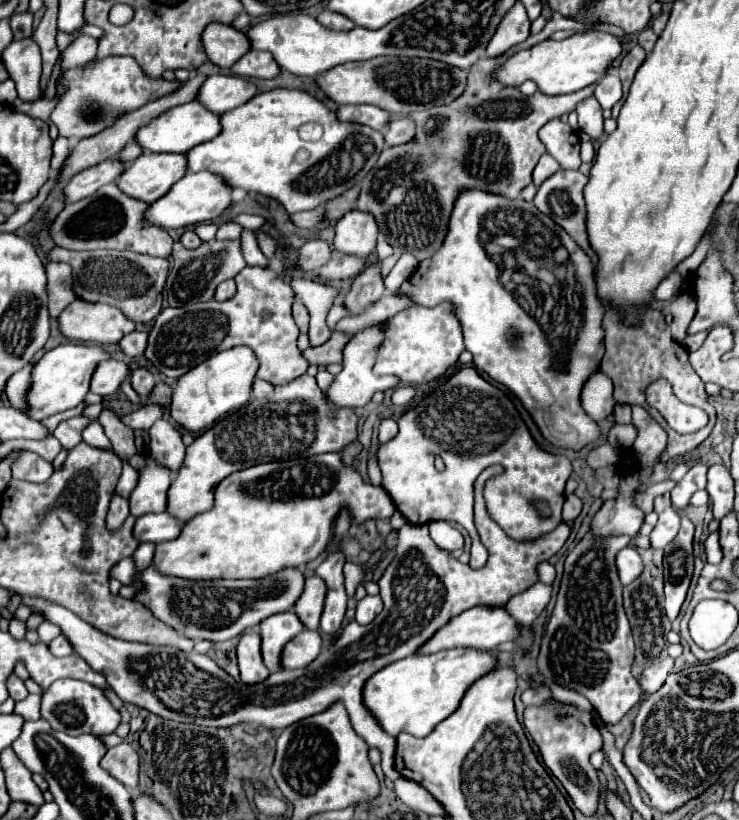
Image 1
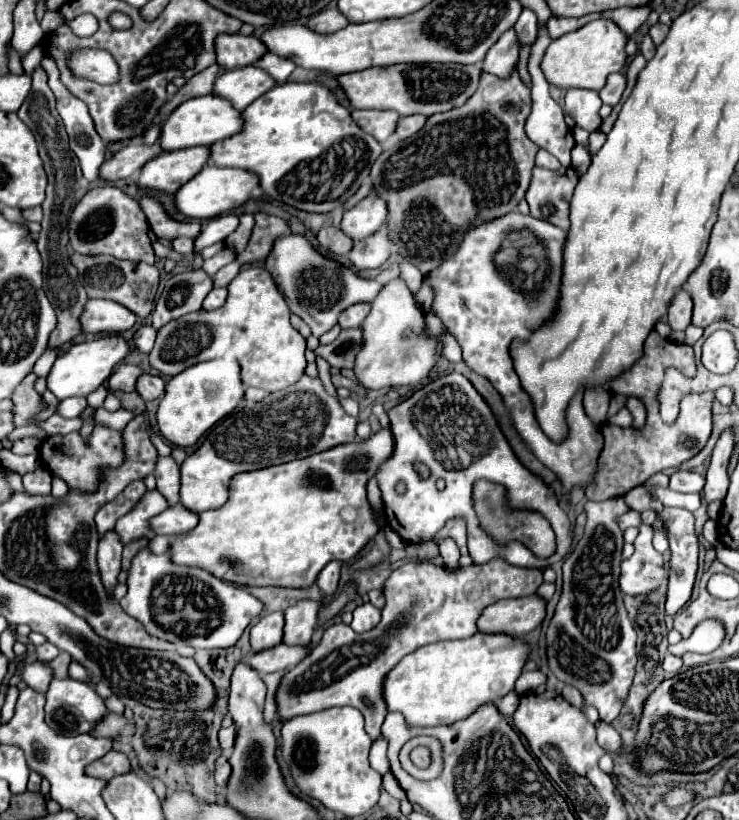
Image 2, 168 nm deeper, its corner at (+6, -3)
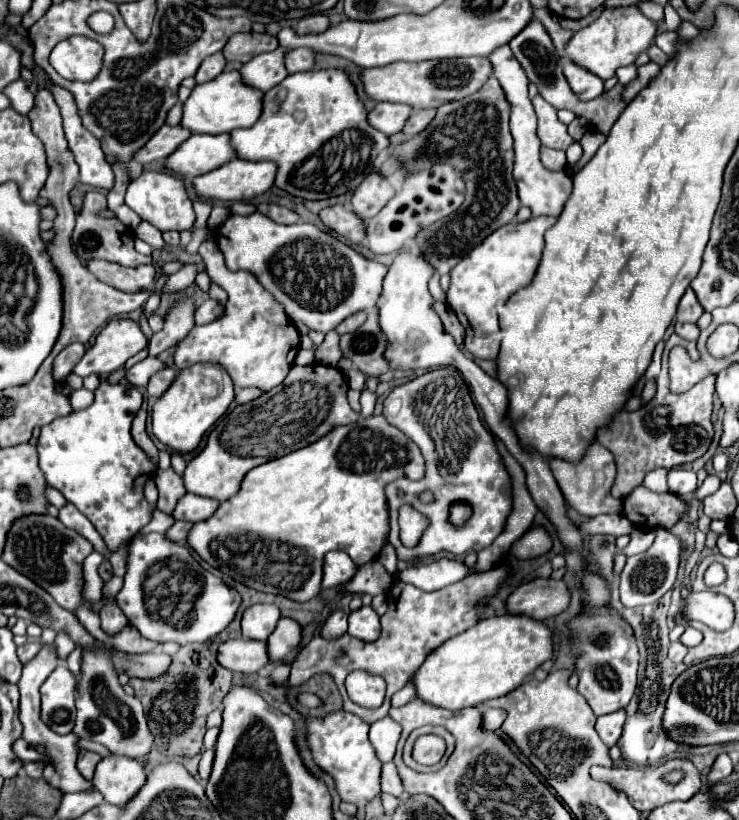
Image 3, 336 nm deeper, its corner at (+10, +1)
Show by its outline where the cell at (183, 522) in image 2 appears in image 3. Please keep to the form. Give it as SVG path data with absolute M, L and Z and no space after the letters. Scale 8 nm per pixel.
M185 493L179 501L177 507L173 511L173 519L175 521L191 521L197 523L201 519L207 519L213 515L213 511L217 509L217 501L209 501L207 497L197 497L193 493Z

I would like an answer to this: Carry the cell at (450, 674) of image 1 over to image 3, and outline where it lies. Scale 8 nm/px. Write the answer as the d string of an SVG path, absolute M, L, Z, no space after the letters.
M497 615L481 619L473 629L447 639L433 649L411 675L417 699L447 711L481 705L517 689L529 673L553 657L553 631L529 617Z

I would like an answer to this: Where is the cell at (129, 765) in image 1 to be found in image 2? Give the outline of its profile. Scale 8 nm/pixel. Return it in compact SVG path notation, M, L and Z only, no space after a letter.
M109 751L109 753L105 753L101 759L89 763L89 765L85 767L85 773L89 773L91 777L105 779L105 781L109 781L109 779L115 777L115 775L129 773L129 771L131 771L129 759L127 759L127 755L121 753L121 751Z

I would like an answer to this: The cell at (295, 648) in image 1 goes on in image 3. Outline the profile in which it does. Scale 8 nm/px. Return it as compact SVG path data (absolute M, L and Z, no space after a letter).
M245 637L229 639L229 641L221 643L217 661L237 673L257 673L259 669L263 669L271 663L267 643L245 639Z

